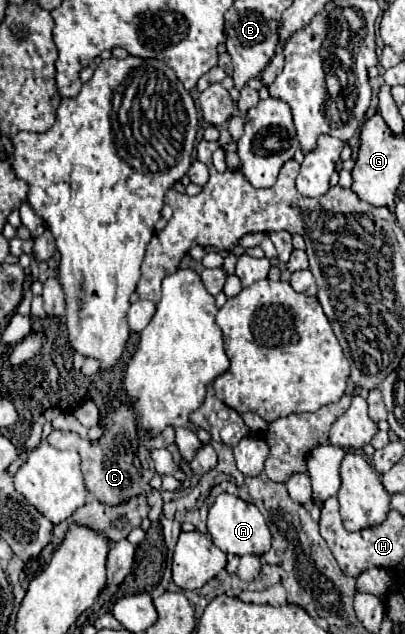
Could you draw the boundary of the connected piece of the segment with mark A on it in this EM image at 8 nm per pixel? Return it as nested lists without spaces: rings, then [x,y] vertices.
[[[220,494],[214,504],[208,510],[208,534],[212,538],[212,542],[226,554],[234,554],[234,556],[244,556],[244,554],[264,554],[270,550],[270,530],[266,526],[266,520],[262,516],[262,512],[254,506],[244,502],[238,496],[232,494]]]

